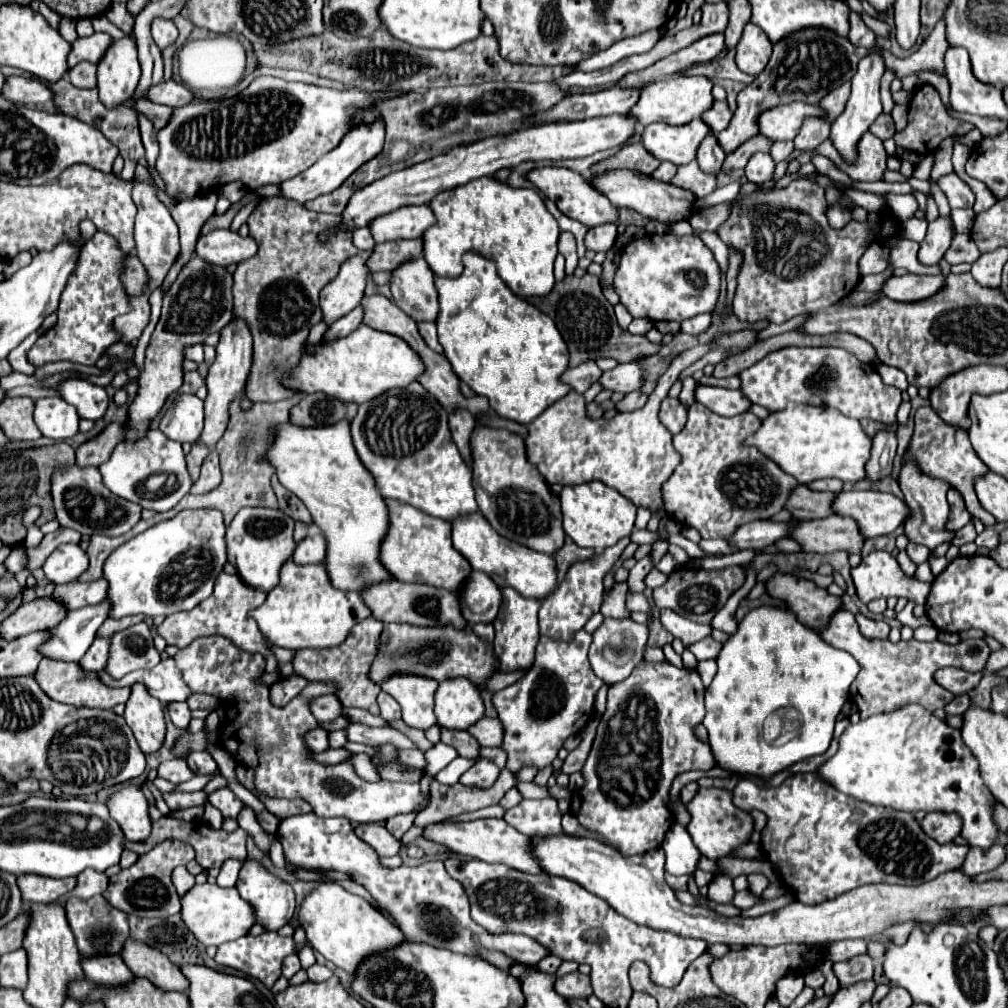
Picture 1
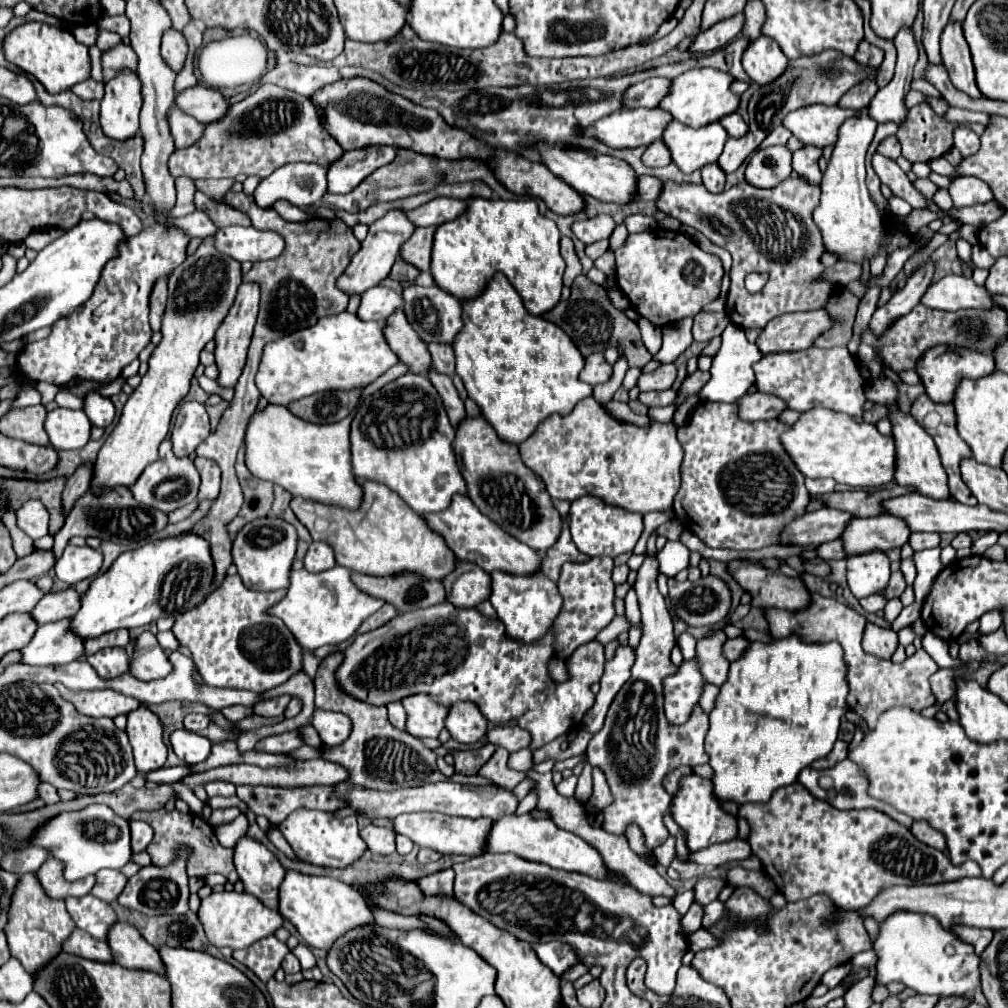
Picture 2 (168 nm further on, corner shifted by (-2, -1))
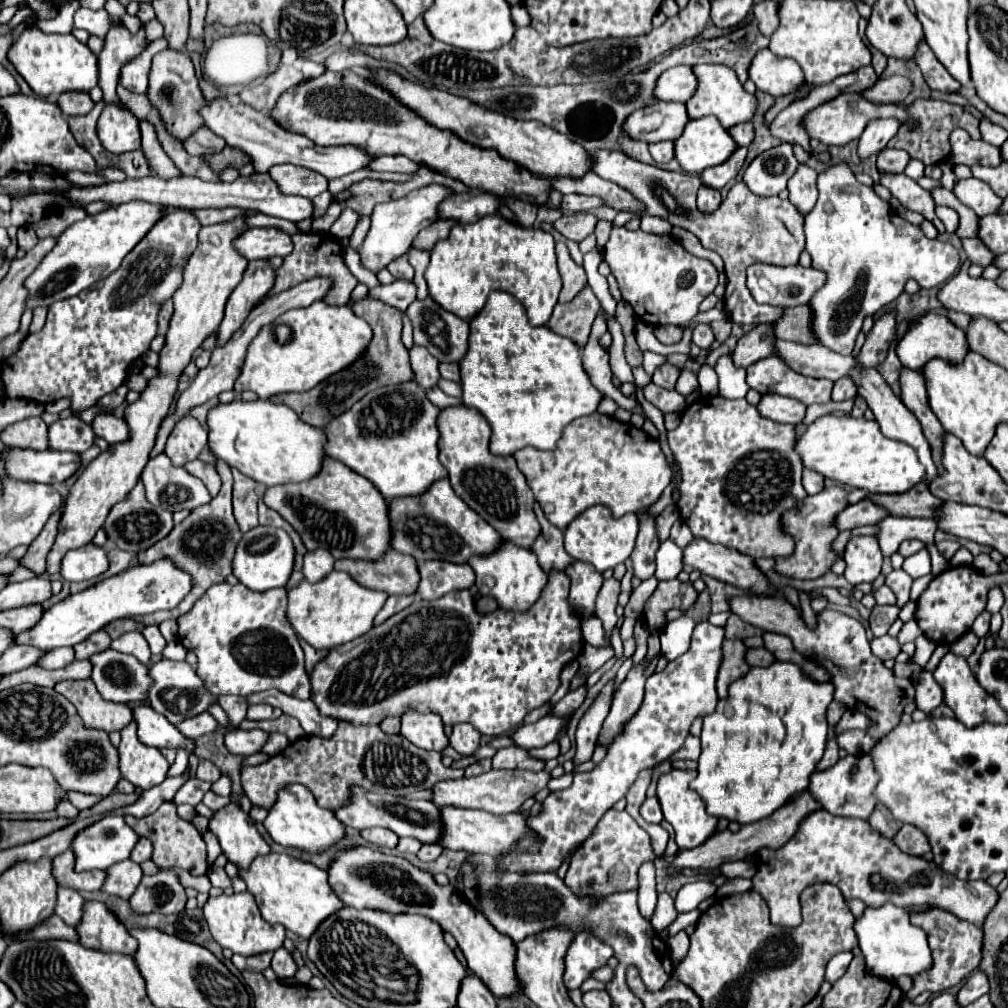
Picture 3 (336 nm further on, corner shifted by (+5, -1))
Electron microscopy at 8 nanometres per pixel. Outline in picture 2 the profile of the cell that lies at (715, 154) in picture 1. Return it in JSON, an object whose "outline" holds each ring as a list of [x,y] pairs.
{"outline":[[[709,164],[701,170],[703,174],[703,184],[709,192],[717,194],[717,192],[723,192],[725,188],[725,172],[721,172],[721,168],[717,164]]]}

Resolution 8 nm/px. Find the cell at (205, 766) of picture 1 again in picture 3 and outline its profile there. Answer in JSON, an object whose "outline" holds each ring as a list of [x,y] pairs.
{"outline":[[[150,706],[134,708],[134,720],[138,722],[138,738],[146,746],[154,746],[160,750],[174,748],[174,750],[186,750],[188,754],[194,754],[196,742],[180,734],[176,726],[166,720],[166,716],[156,714]]]}

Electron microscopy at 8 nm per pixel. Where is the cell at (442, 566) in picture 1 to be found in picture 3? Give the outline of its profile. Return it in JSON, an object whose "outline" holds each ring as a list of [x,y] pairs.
{"outline":[[[328,456],[314,480],[268,488],[264,502],[292,524],[308,550],[326,548],[336,560],[352,558],[376,562],[392,548],[392,526],[386,498],[382,498],[378,488],[370,486],[366,478],[346,470],[342,462],[334,462]]]}

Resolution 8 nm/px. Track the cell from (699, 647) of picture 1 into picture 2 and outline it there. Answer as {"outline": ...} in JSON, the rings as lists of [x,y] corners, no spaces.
{"outline":[[[733,638],[733,640],[727,640],[725,646],[723,646],[723,654],[729,662],[735,662],[737,658],[741,658],[741,654],[745,654],[745,650],[749,648],[749,640],[747,638]]]}

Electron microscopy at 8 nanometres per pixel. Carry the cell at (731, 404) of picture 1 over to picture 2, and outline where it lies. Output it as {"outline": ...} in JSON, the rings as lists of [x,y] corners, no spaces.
{"outline":[[[765,392],[745,394],[741,400],[737,400],[737,404],[743,420],[775,420],[783,410],[787,410],[781,398]]]}

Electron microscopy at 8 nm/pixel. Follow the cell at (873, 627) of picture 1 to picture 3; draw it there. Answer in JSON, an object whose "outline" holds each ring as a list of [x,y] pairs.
{"outline":[[[880,636],[880,638],[874,638],[870,642],[870,648],[874,652],[874,656],[878,656],[880,660],[888,660],[888,658],[896,658],[898,652],[900,652],[900,644],[896,638],[892,636]]]}

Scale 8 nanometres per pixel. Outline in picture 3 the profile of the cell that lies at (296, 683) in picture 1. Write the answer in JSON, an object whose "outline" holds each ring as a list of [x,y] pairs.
{"outline":[[[252,704],[248,706],[248,718],[250,720],[272,720],[278,718],[282,714],[282,710],[268,706],[268,704]]]}

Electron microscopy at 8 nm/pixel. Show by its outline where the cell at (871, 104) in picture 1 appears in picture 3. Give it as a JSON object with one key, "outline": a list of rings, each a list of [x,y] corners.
{"outline":[[[846,162],[828,166],[822,174],[818,174],[816,186],[818,202],[810,210],[810,214],[806,214],[804,222],[806,250],[812,256],[812,266],[824,270],[828,274],[828,280],[826,286],[822,286],[822,290],[818,290],[818,294],[814,294],[814,298],[810,300],[810,306],[814,310],[814,334],[822,346],[840,354],[852,354],[854,340],[862,328],[862,320],[866,314],[876,314],[892,300],[896,300],[904,290],[908,278],[914,278],[922,288],[940,286],[942,282],[952,278],[960,264],[960,256],[952,244],[930,240],[918,226],[902,220],[888,202],[878,198],[872,188],[856,180]]]}

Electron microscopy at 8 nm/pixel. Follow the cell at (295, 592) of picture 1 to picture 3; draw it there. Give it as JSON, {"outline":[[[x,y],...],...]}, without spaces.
{"outline":[[[330,572],[320,582],[310,584],[302,580],[298,586],[288,590],[286,618],[294,632],[314,648],[334,648],[346,644],[372,628],[372,620],[384,606],[388,594],[368,590],[356,584],[346,572]]]}

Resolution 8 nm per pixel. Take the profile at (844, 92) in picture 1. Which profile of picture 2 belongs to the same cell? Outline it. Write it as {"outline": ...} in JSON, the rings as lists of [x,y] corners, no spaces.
{"outline":[[[865,80],[865,82],[859,82],[857,86],[853,86],[851,90],[845,92],[845,96],[839,100],[839,106],[841,108],[855,108],[855,110],[861,110],[861,108],[867,108],[869,102],[873,100],[873,96],[877,94],[879,86],[877,86],[877,80]]]}

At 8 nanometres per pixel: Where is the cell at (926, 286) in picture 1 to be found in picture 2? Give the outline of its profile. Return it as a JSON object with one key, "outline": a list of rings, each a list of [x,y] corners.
{"outline":[[[949,274],[935,284],[927,288],[927,292],[921,298],[921,304],[929,308],[939,310],[965,310],[965,308],[977,308],[977,310],[991,310],[999,306],[993,302],[991,292],[985,286],[979,286],[973,282],[973,278],[967,276],[955,276]]]}

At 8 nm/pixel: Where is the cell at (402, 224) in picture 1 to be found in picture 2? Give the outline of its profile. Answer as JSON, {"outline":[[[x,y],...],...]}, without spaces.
{"outline":[[[433,198],[417,210],[409,212],[409,218],[415,226],[441,226],[461,214],[465,214],[467,202],[455,198]]]}

